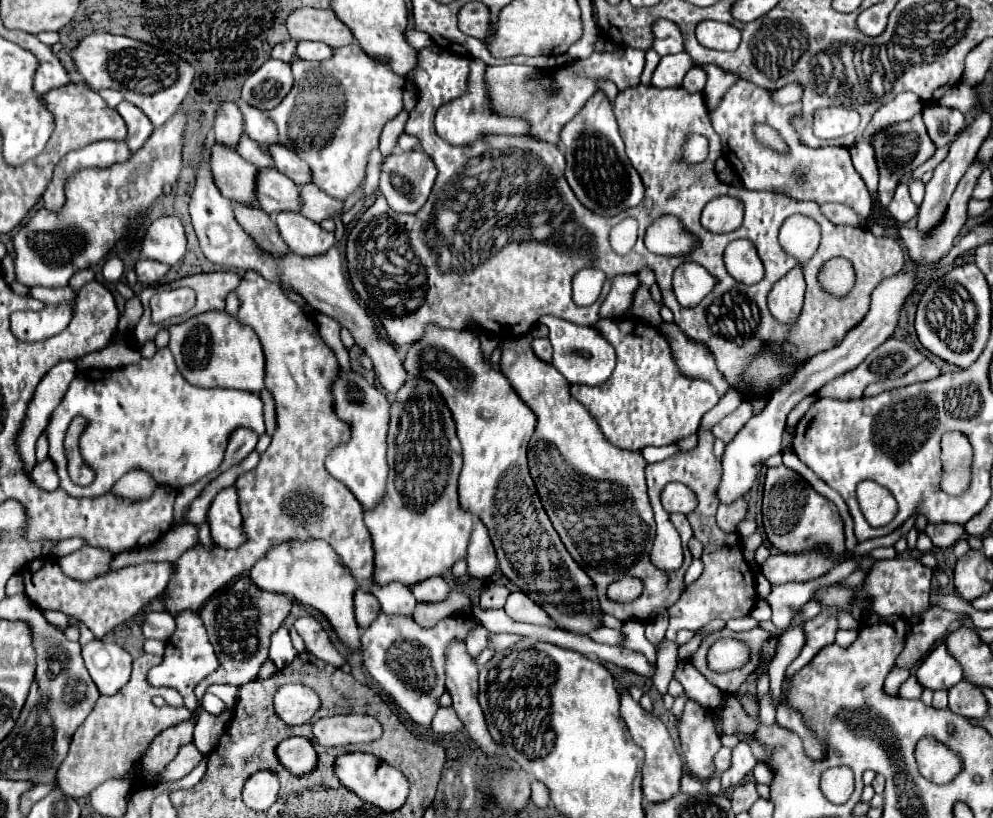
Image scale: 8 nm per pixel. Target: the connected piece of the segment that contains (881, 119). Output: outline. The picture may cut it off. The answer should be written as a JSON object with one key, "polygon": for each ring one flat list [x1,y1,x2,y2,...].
{"polygon":[[899,93,899,97,891,99,887,105,883,105,867,125,863,139,871,141,871,133,877,133,879,129,885,129,887,125,893,125,895,121,907,121,915,113,921,113,923,101,919,101,913,93]]}

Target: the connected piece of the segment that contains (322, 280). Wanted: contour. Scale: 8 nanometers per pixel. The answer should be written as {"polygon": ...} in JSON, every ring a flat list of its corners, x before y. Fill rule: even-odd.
{"polygon":[[333,247,331,253,325,253,323,257,295,257,295,261,287,261,283,277,283,281,297,289,315,311,337,319,341,327,349,329,349,333,355,337,355,343,373,361,373,371,387,391,395,393,403,385,403,381,407,381,403,357,393,349,387,339,381,339,381,335,377,333,377,317,353,293,345,275,345,259,337,247]]}

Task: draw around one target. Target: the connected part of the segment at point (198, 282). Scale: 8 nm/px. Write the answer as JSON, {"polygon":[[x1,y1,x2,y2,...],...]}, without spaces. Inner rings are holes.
{"polygon":[[233,271,225,273,199,273,185,277,185,283,197,293,197,309,195,315,207,313,207,311,223,311,225,309,225,297,229,291,235,291,239,285,239,275]]}

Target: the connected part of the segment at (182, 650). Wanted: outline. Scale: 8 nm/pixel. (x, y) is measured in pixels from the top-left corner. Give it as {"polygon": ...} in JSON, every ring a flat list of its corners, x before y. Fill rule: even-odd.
{"polygon":[[183,611,183,613,179,613,179,617,175,617,175,621,177,621,177,631,167,641,163,663,153,667,147,673,147,681,153,687,173,687,173,689,177,689,183,695,185,707,189,711,195,711,197,699,195,699,193,691,207,675,211,675,219,667,219,659,213,651,213,645,209,643,209,637,207,637,207,631,205,631,205,625,203,625,199,613]]}

